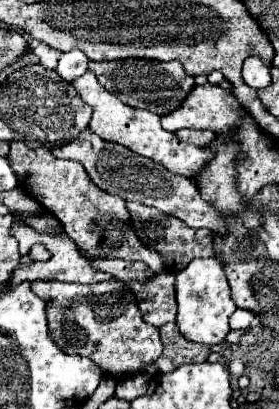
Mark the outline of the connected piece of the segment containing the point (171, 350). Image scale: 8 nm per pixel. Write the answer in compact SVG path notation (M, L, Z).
M175 323L163 325L161 329L161 343L163 343L163 355L147 369L147 373L169 373L181 365L187 363L203 363L207 361L211 347L203 343L187 341Z

